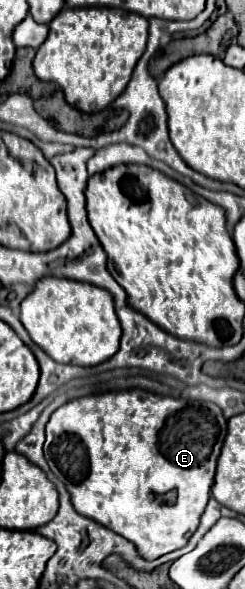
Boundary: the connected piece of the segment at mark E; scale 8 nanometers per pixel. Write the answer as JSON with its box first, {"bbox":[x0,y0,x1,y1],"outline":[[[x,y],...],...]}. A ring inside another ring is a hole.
{"bbox":[43,389,227,561],"outline":[[[131,389],[131,391],[111,391],[111,393],[101,393],[101,395],[87,395],[87,397],[79,397],[79,399],[73,399],[69,403],[61,405],[51,415],[51,419],[47,423],[47,439],[45,439],[43,451],[45,451],[45,459],[47,459],[53,475],[59,481],[65,483],[65,487],[71,495],[73,507],[81,515],[97,521],[103,527],[109,527],[111,531],[115,531],[121,537],[125,537],[127,541],[131,541],[139,549],[139,555],[143,559],[153,561],[159,555],[165,555],[165,553],[171,553],[175,549],[185,547],[189,537],[197,531],[199,517],[201,517],[201,513],[203,513],[203,509],[209,501],[209,493],[211,493],[211,485],[213,485],[213,477],[215,477],[215,465],[217,465],[217,459],[219,459],[219,453],[221,453],[225,433],[227,433],[227,419],[223,417],[223,413],[217,405],[209,403],[209,407],[207,407],[201,401],[187,401],[187,399],[181,399],[181,397],[165,397],[165,395],[155,395],[155,393],[147,393],[147,391],[141,391],[141,389]],[[171,489],[179,491],[177,503],[173,507],[163,505],[153,497],[153,493],[165,493],[165,491],[171,491]]]}

